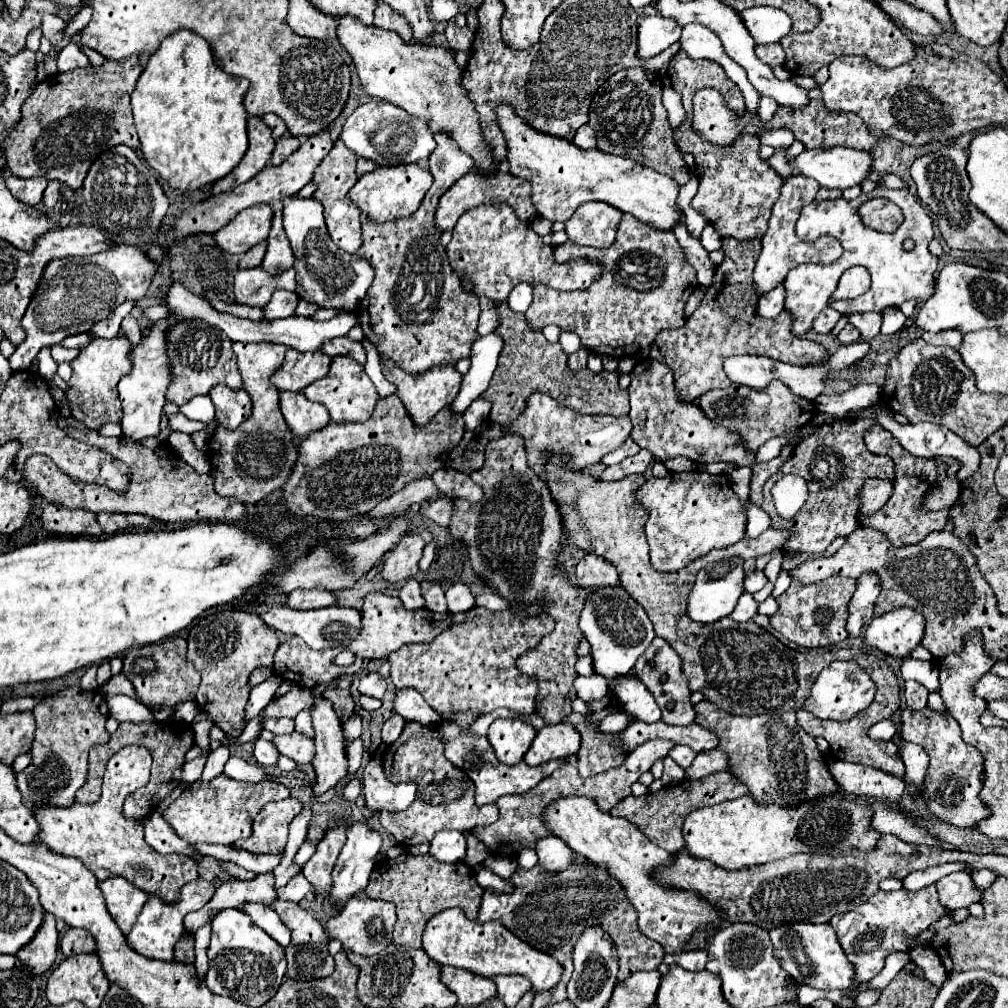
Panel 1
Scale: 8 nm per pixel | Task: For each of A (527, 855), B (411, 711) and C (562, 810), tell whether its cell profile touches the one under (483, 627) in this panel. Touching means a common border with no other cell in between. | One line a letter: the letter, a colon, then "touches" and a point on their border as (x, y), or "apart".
A: apart
B: touches (423, 698)
C: apart

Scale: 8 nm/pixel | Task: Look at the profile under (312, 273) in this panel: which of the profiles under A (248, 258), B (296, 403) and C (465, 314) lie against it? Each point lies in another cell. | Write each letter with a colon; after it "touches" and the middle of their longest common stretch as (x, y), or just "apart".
A: apart
B: apart
C: touches (372, 280)

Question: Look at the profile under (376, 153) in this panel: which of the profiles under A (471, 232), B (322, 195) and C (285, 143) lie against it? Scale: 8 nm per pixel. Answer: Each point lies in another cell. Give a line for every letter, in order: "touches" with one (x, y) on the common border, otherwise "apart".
A: apart
B: touches (348, 148)
C: apart

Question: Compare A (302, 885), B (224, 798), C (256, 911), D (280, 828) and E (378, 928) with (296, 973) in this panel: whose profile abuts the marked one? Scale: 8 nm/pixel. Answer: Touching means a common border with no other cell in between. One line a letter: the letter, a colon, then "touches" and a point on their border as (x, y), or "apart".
A: touches (288, 900)
B: apart
C: touches (283, 924)
D: apart
E: touches (327, 933)

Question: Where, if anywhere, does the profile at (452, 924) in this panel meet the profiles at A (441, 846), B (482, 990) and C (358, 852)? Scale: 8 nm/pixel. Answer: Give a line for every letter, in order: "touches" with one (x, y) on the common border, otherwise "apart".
A: apart
B: touches (467, 970)
C: apart

